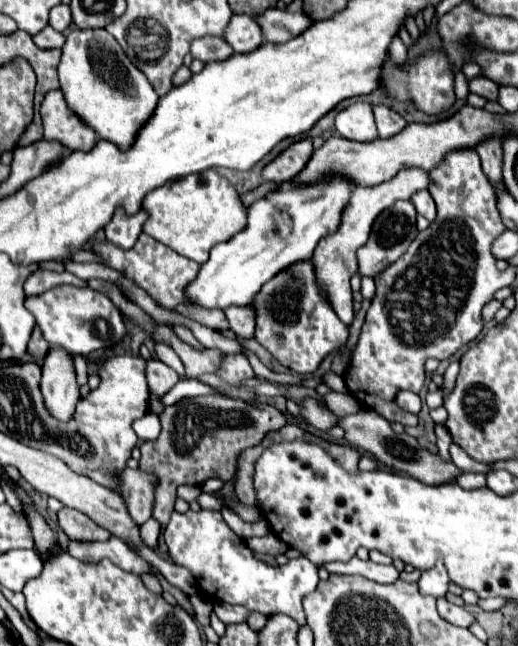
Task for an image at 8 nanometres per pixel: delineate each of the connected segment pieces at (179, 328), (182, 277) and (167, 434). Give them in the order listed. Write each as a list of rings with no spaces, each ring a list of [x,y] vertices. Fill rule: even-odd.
[[[176,325],[176,327],[174,327],[174,333],[176,333],[178,339],[182,339],[184,343],[188,343],[188,345],[192,345],[192,347],[196,347],[196,349],[204,349],[204,347],[196,341],[196,337],[192,335],[192,331],[190,331],[188,327],[184,327],[184,325]]]
[[[142,233],[132,249],[120,249],[110,241],[94,241],[92,251],[100,257],[100,263],[116,269],[124,277],[132,279],[140,289],[144,289],[154,301],[158,301],[166,309],[174,309],[180,303],[186,303],[186,287],[196,279],[200,265],[196,261],[188,261],[186,257],[178,257],[166,245],[160,245],[156,239]]]
[[[200,395],[200,397],[188,397],[178,401],[172,407],[166,407],[160,413],[160,423],[162,423],[162,433],[154,441],[146,441],[140,445],[142,459],[138,463],[138,469],[144,473],[156,475],[158,483],[154,487],[154,507],[152,507],[152,517],[164,527],[168,525],[168,517],[174,509],[176,501],[176,489],[180,485],[202,485],[210,477],[220,477],[224,481],[230,481],[236,471],[236,459],[238,455],[248,449],[258,445],[268,431],[278,431],[286,425],[286,417],[272,407],[272,405],[250,405],[238,399],[222,397],[222,395]]]

